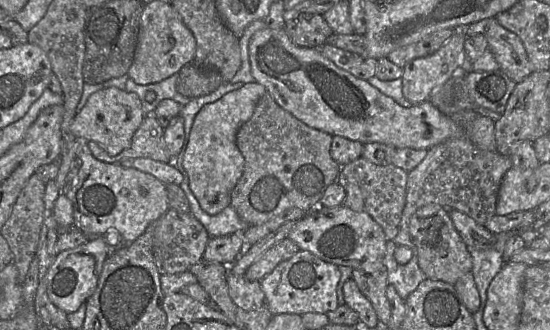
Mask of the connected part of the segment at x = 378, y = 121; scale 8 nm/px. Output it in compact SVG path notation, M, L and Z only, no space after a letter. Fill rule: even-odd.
M266 27L257 31L249 43L249 60L255 82L263 85L275 102L309 127L326 132L331 136L342 136L362 144L383 143L400 148L426 149L444 141L467 137L483 150L496 151L495 122L486 116L478 116L466 130L442 114L429 101L411 107L403 107L392 98L384 95L367 80L358 79L349 72L337 67L324 57L318 48L295 45L284 28Z

